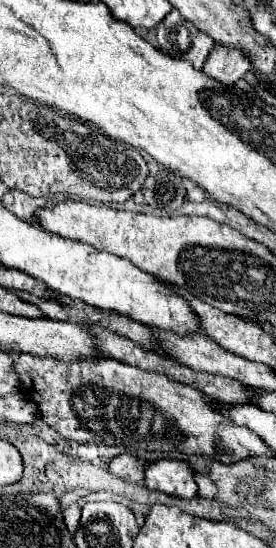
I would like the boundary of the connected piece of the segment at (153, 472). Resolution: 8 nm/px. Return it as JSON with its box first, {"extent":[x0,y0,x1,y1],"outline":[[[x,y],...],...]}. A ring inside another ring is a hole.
{"extent":[145,459,197,499],"outline":[[[161,459],[147,465],[145,487],[183,499],[197,497],[197,483],[193,467],[183,459]]]}

